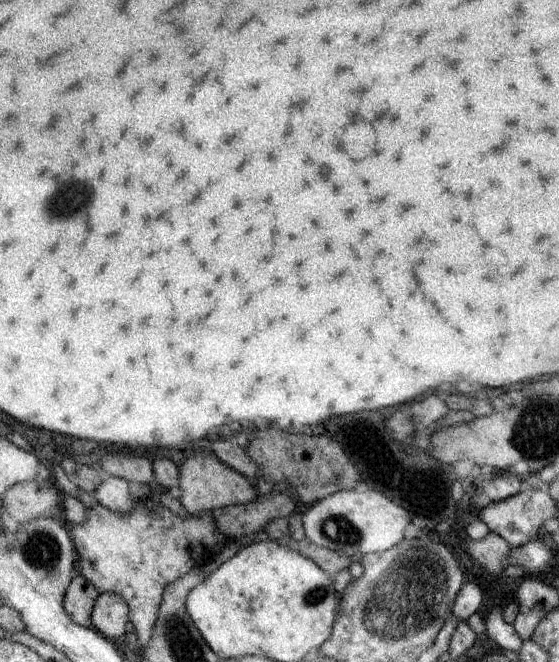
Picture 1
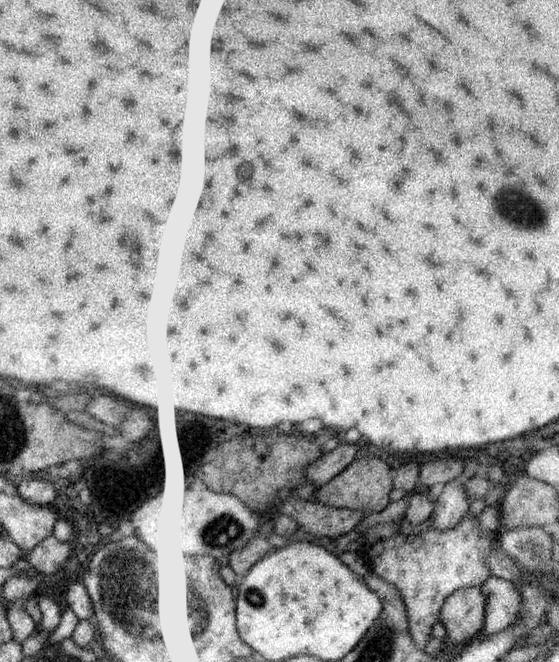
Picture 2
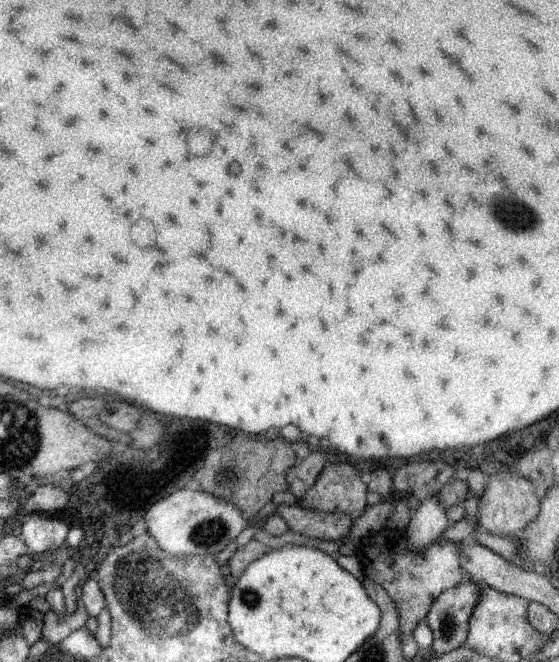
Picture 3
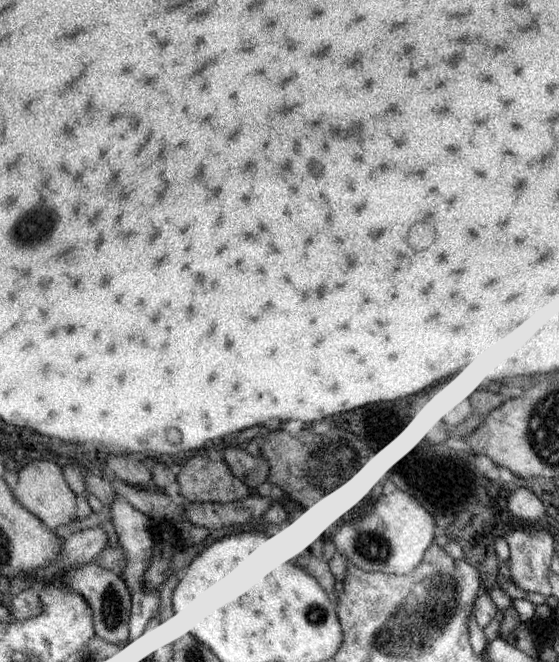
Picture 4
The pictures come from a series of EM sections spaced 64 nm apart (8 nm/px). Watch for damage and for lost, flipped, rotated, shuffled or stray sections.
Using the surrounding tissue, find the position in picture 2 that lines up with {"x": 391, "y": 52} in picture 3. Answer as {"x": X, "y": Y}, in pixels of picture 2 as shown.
{"x": 410, "y": 55}

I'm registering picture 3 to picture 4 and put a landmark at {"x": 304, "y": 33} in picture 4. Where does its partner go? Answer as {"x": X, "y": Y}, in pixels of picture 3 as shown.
{"x": 248, "y": 44}

